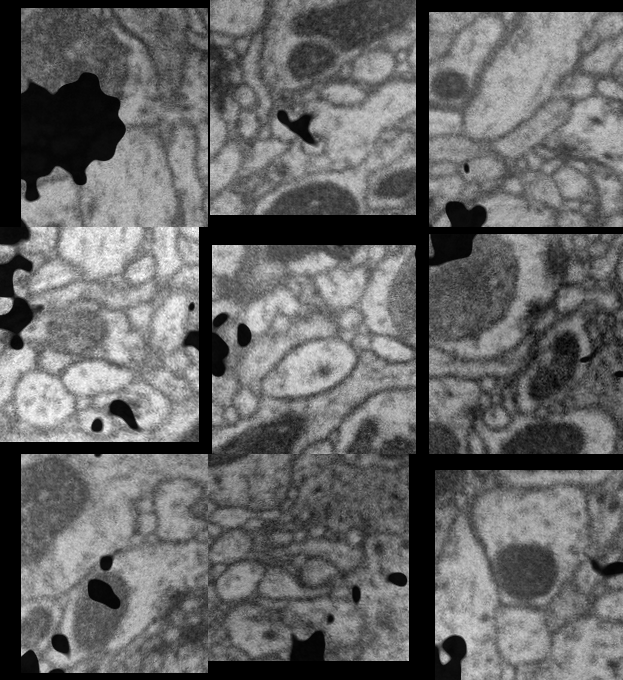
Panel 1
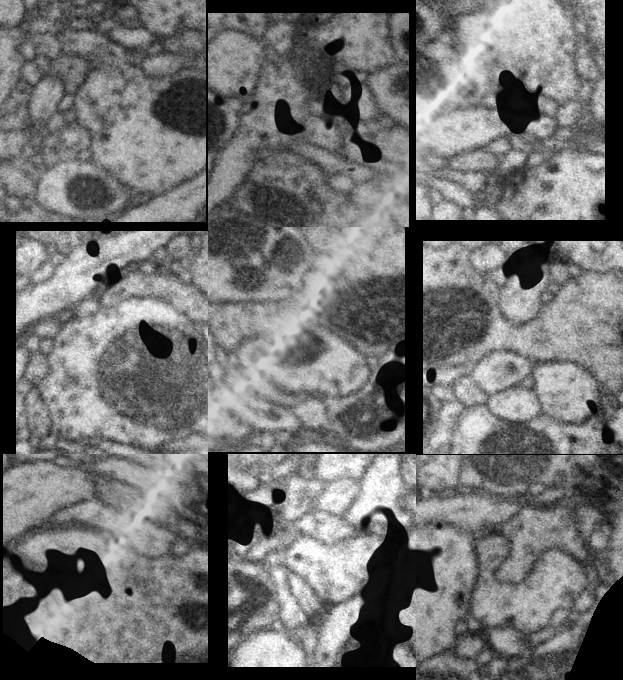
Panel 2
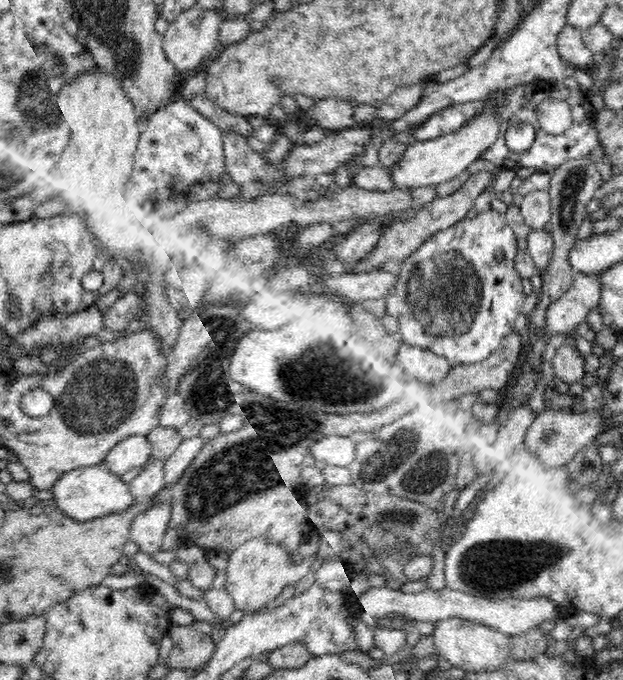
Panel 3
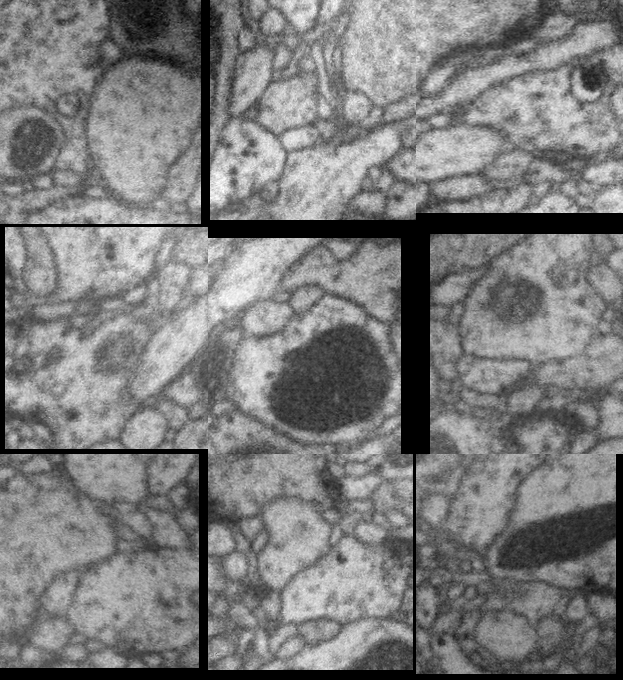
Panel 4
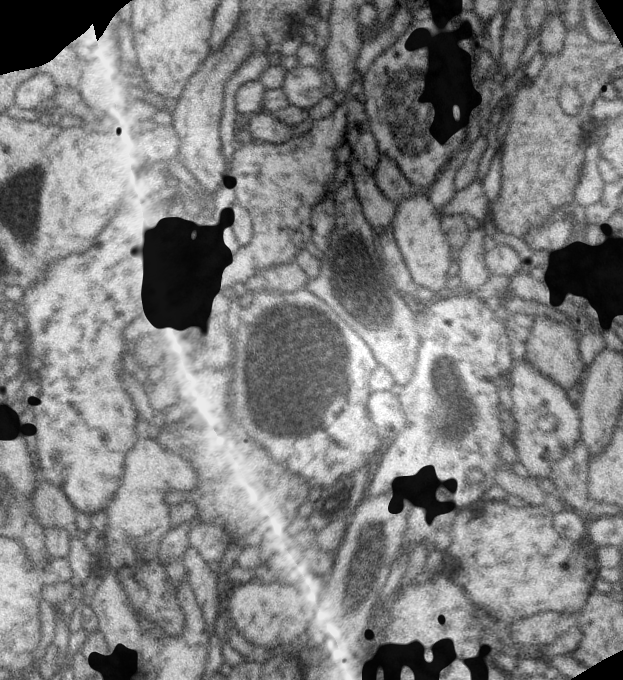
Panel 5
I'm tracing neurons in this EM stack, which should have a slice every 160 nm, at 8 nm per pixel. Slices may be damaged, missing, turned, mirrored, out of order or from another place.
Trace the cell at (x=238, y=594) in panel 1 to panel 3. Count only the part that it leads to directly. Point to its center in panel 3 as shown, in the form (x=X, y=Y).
(x=322, y=619)

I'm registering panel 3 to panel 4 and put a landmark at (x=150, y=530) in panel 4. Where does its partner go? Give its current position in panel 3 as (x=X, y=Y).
(x=134, y=562)

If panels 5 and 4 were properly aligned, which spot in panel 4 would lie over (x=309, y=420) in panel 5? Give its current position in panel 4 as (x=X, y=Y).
(x=285, y=393)

